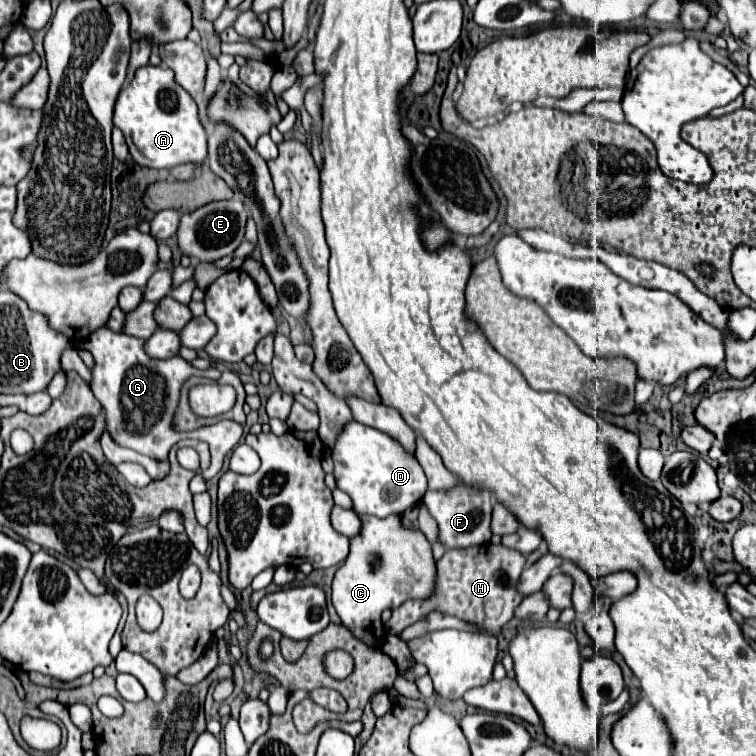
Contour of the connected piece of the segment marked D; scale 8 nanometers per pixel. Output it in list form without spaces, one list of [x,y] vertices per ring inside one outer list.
[[[349,421],[337,437],[339,439],[331,447],[335,467],[333,475],[337,487],[351,497],[357,513],[387,517],[389,513],[403,513],[407,507],[423,499],[427,491],[427,477],[417,459],[405,453],[395,439],[357,421]]]

